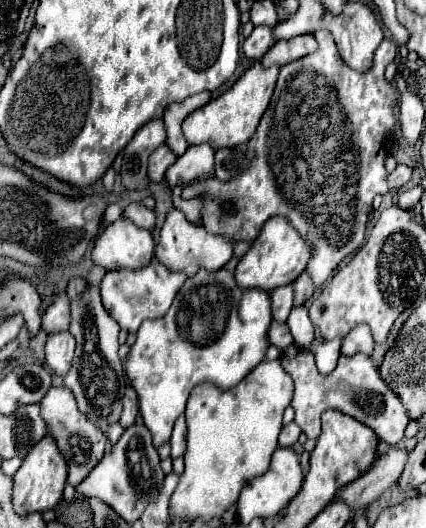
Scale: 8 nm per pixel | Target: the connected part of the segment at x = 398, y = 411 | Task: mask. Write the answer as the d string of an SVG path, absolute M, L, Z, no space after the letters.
M297 352L293 360L283 360L285 372L293 378L295 384L295 394L293 394L293 410L295 410L295 422L303 430L307 438L317 440L321 432L321 414L327 408L339 410L371 430L375 430L377 438L395 446L403 440L405 436L405 426L409 422L405 406L401 398L389 390L389 386L383 382L381 374L377 372L375 364L371 362L369 356L365 354L355 354L355 356L339 356L337 368L329 376L321 376L315 368L311 352Z

